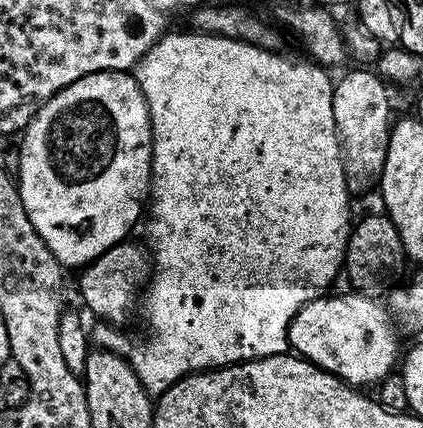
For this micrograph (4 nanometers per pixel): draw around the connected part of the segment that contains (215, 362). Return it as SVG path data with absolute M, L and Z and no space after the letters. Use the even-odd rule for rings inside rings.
M188 30L189 32L173 32L161 37L151 46L151 50L147 50L147 54L143 54L143 58L136 66L135 75L137 77L137 85L141 87L141 93L145 95L145 101L149 107L149 125L153 131L153 174L151 177L151 203L148 205L147 212L149 216L149 240L148 247L151 249L151 259L153 261L153 270L151 279L143 293L143 308L145 304L145 324L149 327L149 337L142 344L132 344L125 336L120 336L116 332L116 327L110 326L108 323L101 322L97 329L91 332L92 339L98 340L102 349L110 352L119 352L128 359L129 365L135 370L135 374L139 378L139 382L145 387L145 391L150 397L156 398L167 391L175 382L179 382L190 372L203 372L215 368L223 368L227 364L239 364L242 360L258 360L264 356L280 356L290 351L289 346L289 323L295 318L295 314L307 302L316 300L318 296L326 291L325 288L332 282L336 276L342 271L345 263L345 247L349 241L349 233L351 231L351 219L349 220L349 202L351 195L345 185L344 180L344 162L342 160L341 143L338 140L336 132L335 120L332 117L332 92L334 81L329 80L329 76L324 67L318 66L316 63L308 62L304 64L301 60L288 60L285 56L277 56L276 51L267 48L255 48L252 44L243 42L242 40L232 40L226 36L211 36L208 32L199 32L196 30Z

